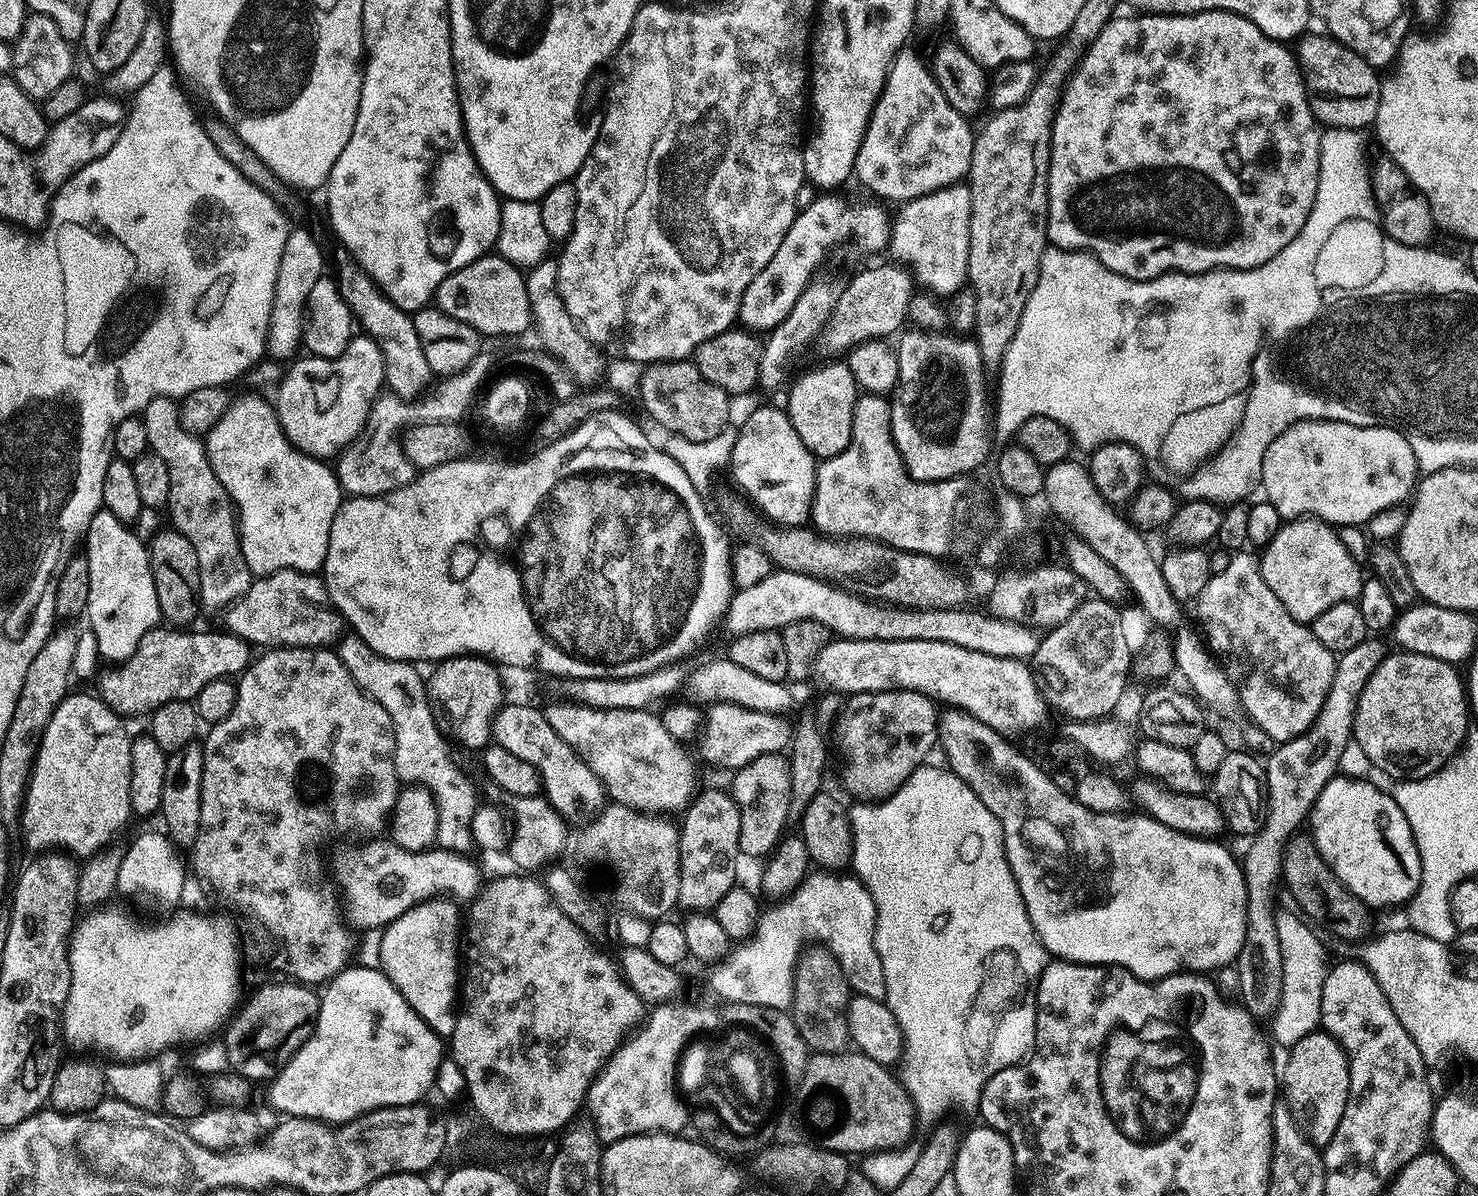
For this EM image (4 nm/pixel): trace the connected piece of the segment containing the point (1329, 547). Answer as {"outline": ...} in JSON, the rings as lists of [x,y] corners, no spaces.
{"outline":[[[1297,518],[1281,523],[1274,538],[1263,545],[1259,559],[1262,578],[1266,578],[1266,586],[1274,590],[1278,602],[1286,606],[1286,614],[1307,625],[1338,602],[1356,601],[1365,582],[1360,576],[1361,565],[1346,552],[1337,529],[1325,520]]]}

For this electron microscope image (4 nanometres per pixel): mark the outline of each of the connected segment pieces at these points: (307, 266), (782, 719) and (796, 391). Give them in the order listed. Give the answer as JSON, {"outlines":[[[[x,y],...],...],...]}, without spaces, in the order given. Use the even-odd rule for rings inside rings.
{"outlines":[[[[293,227],[286,238],[286,250],[282,250],[282,262],[278,266],[278,282],[274,290],[274,306],[270,310],[266,345],[269,357],[277,356],[283,362],[288,362],[297,355],[296,351],[301,351],[310,290],[314,290],[314,282],[318,282],[325,272],[324,252],[319,242],[306,229]]],[[[736,704],[713,705],[706,714],[702,730],[702,754],[712,764],[735,770],[766,753],[785,751],[794,731],[791,719],[781,713],[752,711]]],[[[824,362],[820,365],[821,368],[812,368],[793,382],[786,411],[794,430],[798,430],[798,438],[802,438],[812,455],[820,460],[829,460],[842,454],[852,441],[858,385],[847,363]]]]}

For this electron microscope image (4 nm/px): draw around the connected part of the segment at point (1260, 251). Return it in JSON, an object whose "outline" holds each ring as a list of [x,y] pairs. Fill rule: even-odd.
{"outline":[[[1210,10],[1209,12],[1192,12],[1189,16],[1175,14],[1132,14],[1136,16],[1117,15],[1109,24],[1102,26],[1102,34],[1094,38],[1087,52],[1076,66],[1069,81],[1060,95],[1060,104],[1056,108],[1056,117],[1052,123],[1052,153],[1048,163],[1048,238],[1055,247],[1069,250],[1091,252],[1096,259],[1107,268],[1122,274],[1131,280],[1153,280],[1155,276],[1167,276],[1170,272],[1211,272],[1217,268],[1257,268],[1262,262],[1270,262],[1278,250],[1290,246],[1294,238],[1306,226],[1306,218],[1310,218],[1310,210],[1318,194],[1318,174],[1320,173],[1320,134],[1316,123],[1316,115],[1308,105],[1308,91],[1304,88],[1304,78],[1300,74],[1300,65],[1296,63],[1293,49],[1287,43],[1270,38],[1254,26],[1245,16],[1239,16],[1226,10]]]}

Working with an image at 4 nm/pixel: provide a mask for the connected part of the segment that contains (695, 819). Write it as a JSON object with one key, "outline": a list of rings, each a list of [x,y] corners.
{"outline":[[[708,788],[699,793],[692,803],[684,809],[684,824],[680,830],[680,877],[678,878],[678,904],[682,909],[712,910],[716,903],[737,883],[736,859],[741,859],[740,851],[740,811],[731,791],[720,788]]]}

